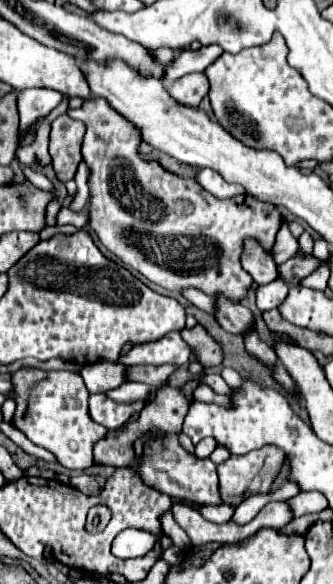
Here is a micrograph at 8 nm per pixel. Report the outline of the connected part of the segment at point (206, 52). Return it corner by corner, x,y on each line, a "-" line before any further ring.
205,45
199,51
191,51
185,49
175,63
167,65
167,79
175,81
187,73
195,73
195,71
203,71
205,67
209,67
219,55
223,53
223,49
219,45

